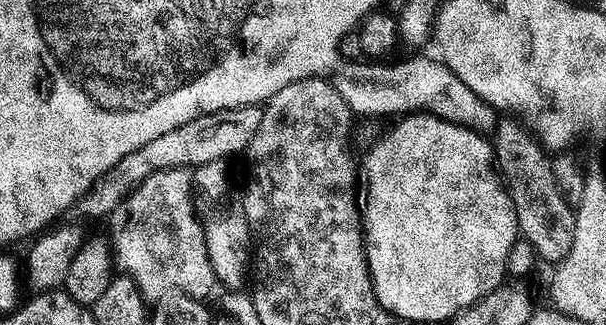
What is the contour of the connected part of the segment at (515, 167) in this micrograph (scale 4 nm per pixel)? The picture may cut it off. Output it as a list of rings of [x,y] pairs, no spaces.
[[[511,115],[498,118],[493,130],[493,157],[517,211],[522,240],[533,243],[542,262],[558,263],[569,255],[573,247],[573,231],[577,231],[577,223],[575,209],[564,192],[560,178],[555,178],[555,169],[547,156],[548,150],[522,120]]]

